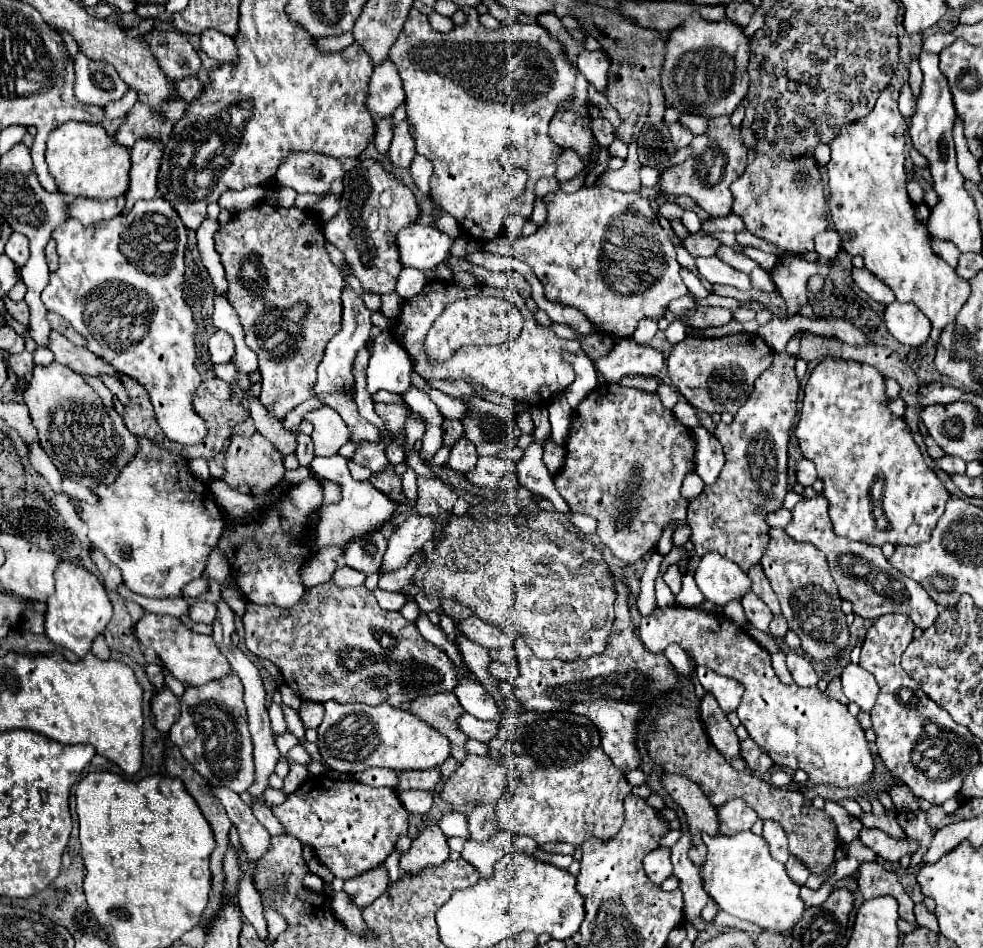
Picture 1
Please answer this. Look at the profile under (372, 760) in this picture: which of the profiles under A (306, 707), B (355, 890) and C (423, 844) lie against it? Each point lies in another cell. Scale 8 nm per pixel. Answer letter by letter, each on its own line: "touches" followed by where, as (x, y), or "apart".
A: touches (322, 716)
B: apart
C: apart

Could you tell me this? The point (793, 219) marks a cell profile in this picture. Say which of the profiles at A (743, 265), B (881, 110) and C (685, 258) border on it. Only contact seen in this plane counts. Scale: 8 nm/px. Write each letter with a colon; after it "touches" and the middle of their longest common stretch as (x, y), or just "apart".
A: apart
B: touches (828, 211)
C: apart

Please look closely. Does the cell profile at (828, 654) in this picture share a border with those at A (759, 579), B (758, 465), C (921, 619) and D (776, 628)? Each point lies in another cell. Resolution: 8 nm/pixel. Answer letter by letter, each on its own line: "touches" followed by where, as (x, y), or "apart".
A: touches (772, 588)
B: touches (767, 545)
C: touches (825, 557)
D: touches (786, 622)

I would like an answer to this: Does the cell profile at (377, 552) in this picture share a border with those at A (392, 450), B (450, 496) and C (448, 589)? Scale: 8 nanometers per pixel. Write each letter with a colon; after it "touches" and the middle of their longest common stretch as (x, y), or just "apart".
A: apart
B: apart
C: apart

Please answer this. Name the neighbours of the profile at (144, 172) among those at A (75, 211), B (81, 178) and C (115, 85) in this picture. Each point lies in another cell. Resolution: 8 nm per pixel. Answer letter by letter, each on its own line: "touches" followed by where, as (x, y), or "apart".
A: touches (124, 204)
B: touches (129, 171)
C: apart

